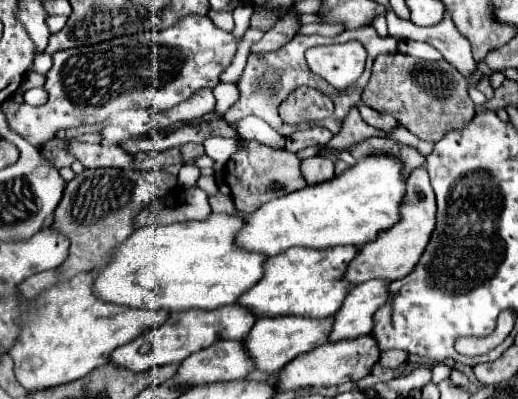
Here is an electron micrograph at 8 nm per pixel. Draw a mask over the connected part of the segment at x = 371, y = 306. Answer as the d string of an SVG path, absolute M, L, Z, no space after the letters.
M367 280L351 288L341 310L335 314L335 324L329 340L347 340L371 334L375 312L389 298L387 280Z

